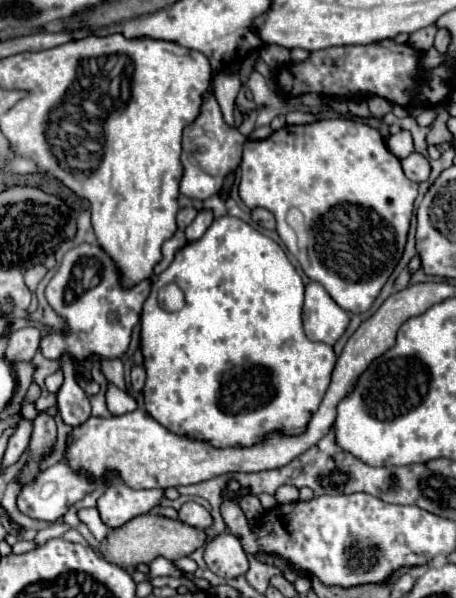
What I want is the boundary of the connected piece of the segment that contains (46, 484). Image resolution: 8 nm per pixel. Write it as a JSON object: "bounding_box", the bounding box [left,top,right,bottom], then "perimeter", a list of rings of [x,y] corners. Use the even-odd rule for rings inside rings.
{"bounding_box":[17,461,101,523],"perimeter":[[[59,461],[57,465],[41,471],[31,483],[27,483],[19,497],[17,497],[17,507],[23,515],[37,519],[37,521],[45,521],[45,523],[55,523],[59,517],[63,517],[67,513],[67,509],[77,503],[79,499],[83,499],[85,493],[97,489],[101,485],[101,481],[89,481],[81,475],[75,475],[75,471],[71,471],[71,467],[65,461]]]}

